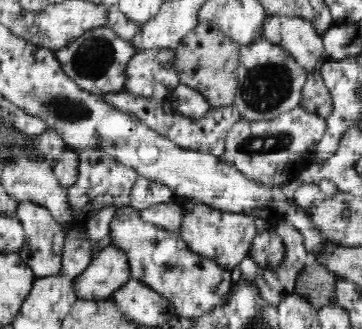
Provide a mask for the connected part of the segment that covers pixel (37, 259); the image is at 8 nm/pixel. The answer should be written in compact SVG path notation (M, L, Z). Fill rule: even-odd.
M28 201L19 203L17 217L25 232L19 255L33 270L35 278L55 275L61 267L66 238L60 223L46 207Z

